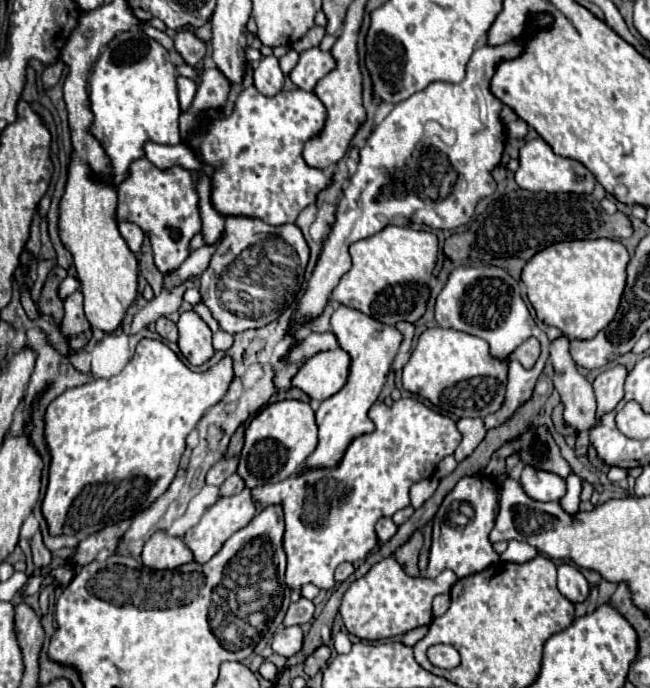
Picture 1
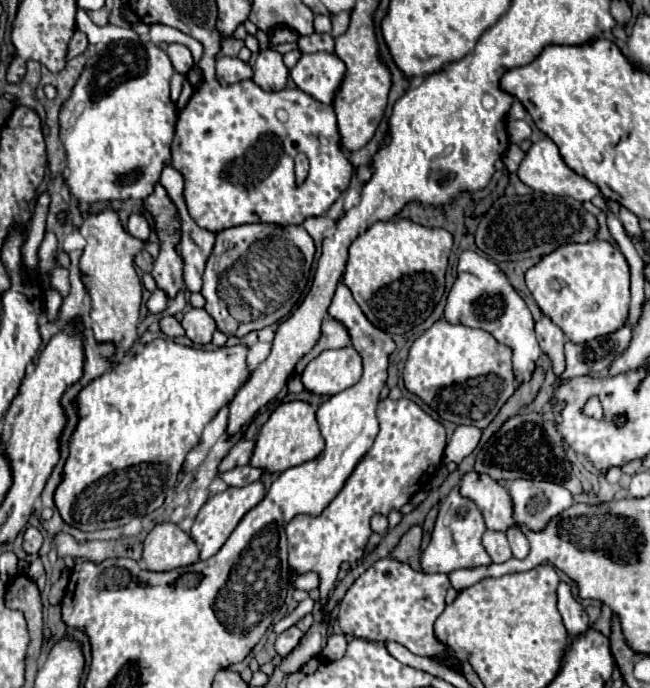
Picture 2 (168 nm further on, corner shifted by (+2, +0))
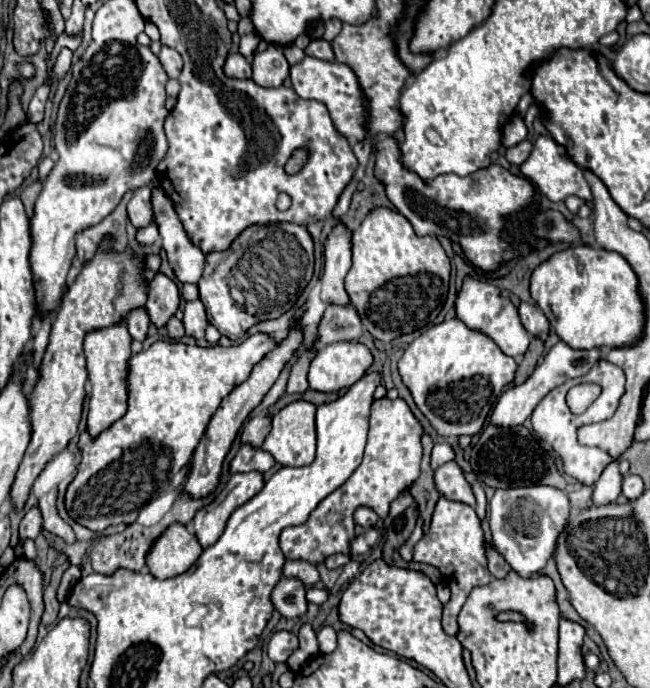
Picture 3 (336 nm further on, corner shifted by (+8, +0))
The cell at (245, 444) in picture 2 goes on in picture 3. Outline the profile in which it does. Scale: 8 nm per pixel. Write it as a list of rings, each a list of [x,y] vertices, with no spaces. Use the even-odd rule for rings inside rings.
[[[260,415],[260,417],[254,417],[254,419],[250,419],[246,425],[244,425],[244,429],[242,429],[242,435],[240,435],[240,443],[242,445],[252,445],[254,449],[258,449],[258,447],[262,447],[262,441],[264,441],[264,437],[268,435],[268,431],[270,431],[270,419],[266,417],[266,415]]]

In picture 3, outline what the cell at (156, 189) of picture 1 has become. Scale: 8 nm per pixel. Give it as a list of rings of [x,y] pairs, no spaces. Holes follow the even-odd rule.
[[[156,273],[148,283],[148,301],[146,309],[150,313],[150,321],[156,327],[164,327],[166,321],[176,313],[180,303],[180,293],[176,283],[164,273]]]

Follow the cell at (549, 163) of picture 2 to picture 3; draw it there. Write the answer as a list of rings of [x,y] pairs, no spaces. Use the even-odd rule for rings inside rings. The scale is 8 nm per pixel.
[[[540,135],[540,137],[534,141],[534,149],[532,149],[530,157],[520,165],[520,173],[522,173],[542,195],[546,195],[550,201],[564,201],[564,199],[570,197],[570,195],[576,195],[576,197],[580,197],[580,199],[586,201],[586,203],[592,203],[592,201],[594,201],[594,195],[592,195],[592,191],[590,191],[590,187],[588,187],[588,183],[586,183],[586,179],[584,179],[584,175],[582,175],[582,169],[580,169],[578,165],[574,165],[574,163],[566,157],[564,149],[562,149],[560,145],[556,145],[554,139],[548,137],[548,135]]]

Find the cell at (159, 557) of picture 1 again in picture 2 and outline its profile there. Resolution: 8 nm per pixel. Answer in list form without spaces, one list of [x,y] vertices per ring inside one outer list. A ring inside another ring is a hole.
[[[176,523],[156,525],[144,541],[144,561],[148,571],[172,571],[196,563],[200,557],[194,539]]]

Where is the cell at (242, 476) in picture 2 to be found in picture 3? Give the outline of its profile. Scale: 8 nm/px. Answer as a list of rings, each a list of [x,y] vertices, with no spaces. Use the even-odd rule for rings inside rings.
[[[250,445],[240,447],[236,457],[230,463],[230,473],[266,473],[274,467],[274,457],[262,449],[252,449]]]

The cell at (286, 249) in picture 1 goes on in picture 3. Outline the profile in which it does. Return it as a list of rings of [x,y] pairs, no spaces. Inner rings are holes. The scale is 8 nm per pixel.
[[[294,223],[250,225],[226,251],[206,255],[206,269],[198,289],[208,323],[228,339],[240,339],[252,325],[284,315],[290,309],[290,301],[294,307],[312,277],[312,269],[314,245],[306,227]],[[230,289],[240,289],[246,303],[236,303]]]

